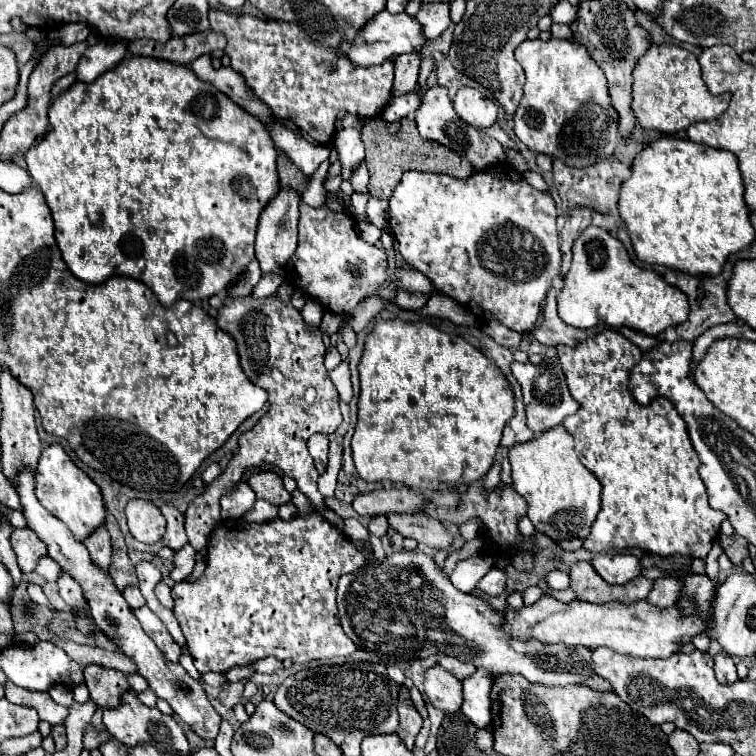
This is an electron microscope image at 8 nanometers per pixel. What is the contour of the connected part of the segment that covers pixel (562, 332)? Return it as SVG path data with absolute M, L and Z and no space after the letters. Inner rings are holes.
M553 288L548 292L546 304L543 308L544 320L541 326L537 326L533 330L535 338L545 344L545 346L559 346L559 344L567 344L567 346L577 346L577 342L585 342L585 338L594 336L596 333L606 329L607 325L600 324L597 327L589 328L589 330L579 330L573 326L567 326L557 312L556 293Z

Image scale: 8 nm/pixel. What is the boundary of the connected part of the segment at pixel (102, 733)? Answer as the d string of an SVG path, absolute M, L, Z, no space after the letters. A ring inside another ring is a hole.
M89 724L87 728L85 728L85 738L83 738L83 748L85 750L93 750L93 748L99 748L101 744L105 744L107 740L111 740L113 736L105 730L105 728L101 728L101 730L97 730L93 724Z

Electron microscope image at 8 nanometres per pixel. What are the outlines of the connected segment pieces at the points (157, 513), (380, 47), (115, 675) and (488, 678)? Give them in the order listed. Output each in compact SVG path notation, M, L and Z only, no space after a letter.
M129 500L125 514L135 540L143 544L155 544L161 540L161 534L165 534L165 516L153 502Z
M387 10L379 12L377 18L373 18L371 22L367 22L363 26L363 30L359 32L359 36L355 38L355 42L349 46L347 42L343 44L343 52L347 54L347 58L357 64L357 66L377 66L381 62L385 62L391 56L399 56L403 52L421 52L427 46L427 38L421 30L421 24L415 20L415 16L409 14L389 14Z
M103 666L85 668L85 684L91 700L101 708L117 708L129 688L127 676L119 670L105 670Z
M477 668L475 674L463 680L463 706L461 712L475 726L489 726L491 722L491 688L493 676L489 670Z

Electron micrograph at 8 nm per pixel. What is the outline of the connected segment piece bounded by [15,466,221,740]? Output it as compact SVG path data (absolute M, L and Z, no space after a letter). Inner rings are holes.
M25 466L25 470L21 470L21 474L17 476L17 492L19 492L19 498L21 498L21 506L23 506L23 516L29 524L29 528L39 536L39 540L47 546L47 554L63 568L67 570L81 586L83 586L83 596L89 600L89 606L91 606L91 616L97 624L97 628L107 634L119 648L125 656L133 658L139 666L139 674L147 678L151 690L167 700L171 704L171 708L175 710L175 714L185 722L189 724L197 736L205 738L205 740L215 740L215 736L219 734L219 726L221 726L221 716L217 714L217 710L211 706L203 686L193 680L181 664L173 664L169 662L155 646L155 642L143 632L141 624L137 622L137 618L131 614L131 608L129 604L125 602L125 598L121 596L121 592L117 590L117 586L113 584L111 576L101 572L99 568L91 566L91 558L89 558L89 552L83 544L79 544L73 534L65 528L65 524L61 524L55 516L51 516L35 498L35 482L33 482L33 470L29 470Z

